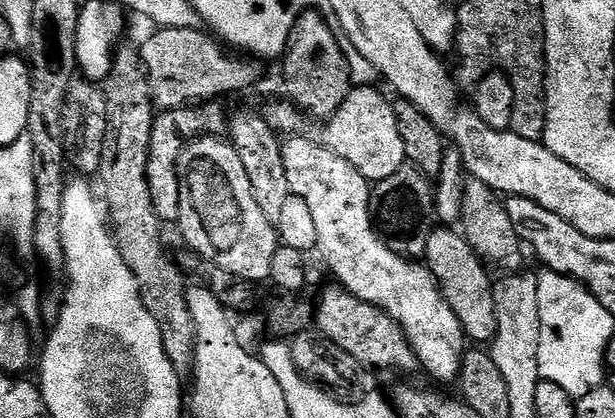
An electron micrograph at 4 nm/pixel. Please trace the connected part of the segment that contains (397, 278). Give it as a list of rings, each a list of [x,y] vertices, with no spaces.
[[[290,136],[282,142],[284,168],[288,172],[290,193],[295,198],[303,198],[312,208],[312,216],[316,219],[318,229],[318,246],[326,253],[326,262],[334,269],[337,281],[343,290],[355,294],[368,304],[376,304],[388,312],[402,325],[402,331],[410,341],[421,367],[430,372],[434,378],[442,382],[450,382],[462,373],[462,360],[466,357],[468,339],[457,312],[450,307],[450,301],[443,296],[442,289],[431,272],[421,261],[411,260],[407,255],[398,253],[397,249],[385,237],[378,235],[374,227],[374,218],[370,215],[370,198],[372,202],[372,186],[355,166],[348,164],[344,156],[322,145],[321,141],[309,142],[306,138]]]

